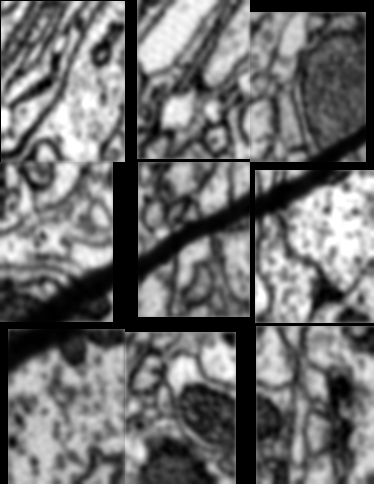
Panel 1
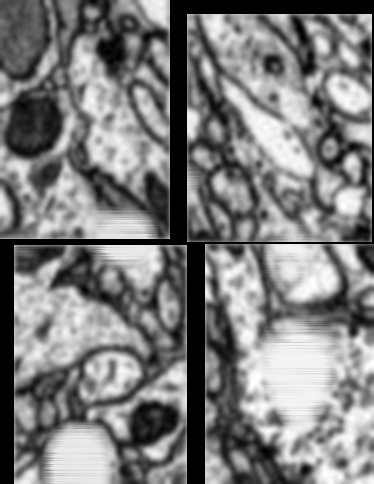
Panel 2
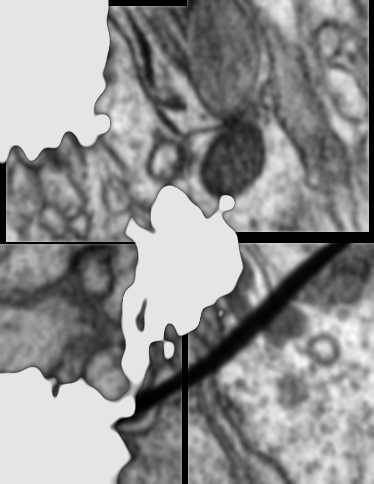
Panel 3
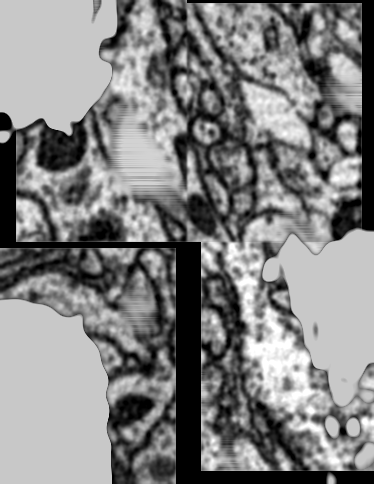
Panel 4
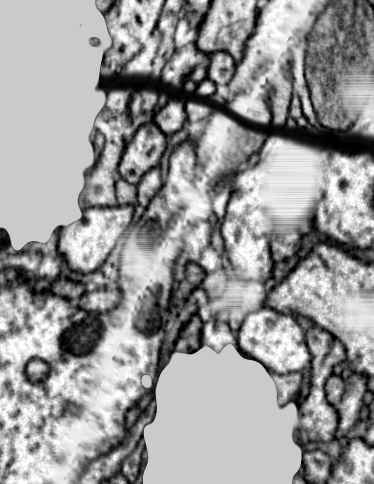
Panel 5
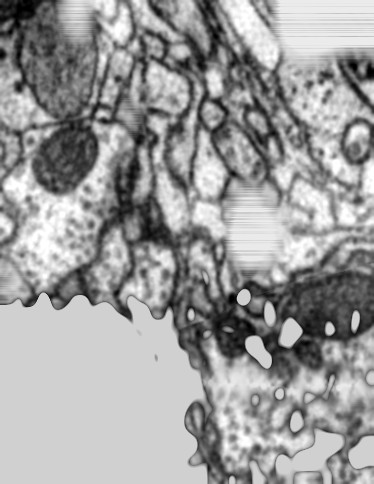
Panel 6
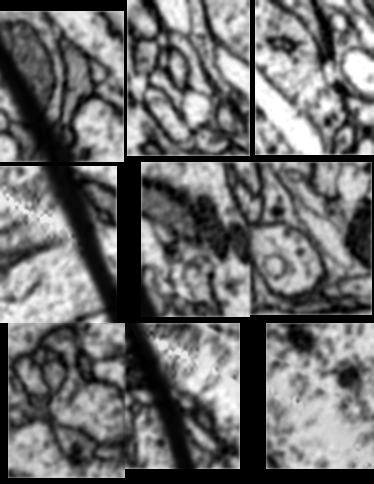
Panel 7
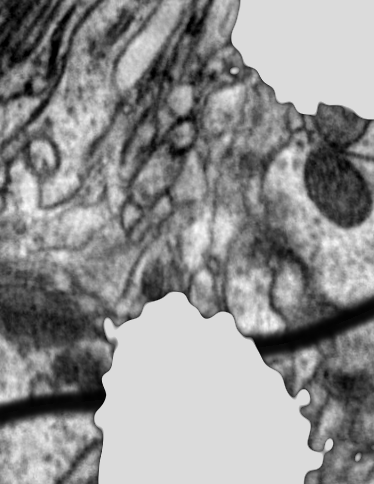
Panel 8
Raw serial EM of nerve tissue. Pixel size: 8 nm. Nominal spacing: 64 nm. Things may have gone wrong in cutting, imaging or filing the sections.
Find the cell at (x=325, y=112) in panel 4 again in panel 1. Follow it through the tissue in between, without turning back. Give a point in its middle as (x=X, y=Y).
(x=37, y=166)

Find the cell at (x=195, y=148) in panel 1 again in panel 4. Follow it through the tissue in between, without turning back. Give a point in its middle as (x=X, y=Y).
(x=229, y=160)

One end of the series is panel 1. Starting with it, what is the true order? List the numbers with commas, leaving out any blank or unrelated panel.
1, 6, 8, 3, 5, 7, 2, 4

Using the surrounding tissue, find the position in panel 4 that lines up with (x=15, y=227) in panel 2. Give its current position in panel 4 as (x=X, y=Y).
(x=16, y=253)

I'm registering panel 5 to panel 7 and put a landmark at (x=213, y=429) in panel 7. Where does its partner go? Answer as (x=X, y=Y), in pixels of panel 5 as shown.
(x=120, y=431)

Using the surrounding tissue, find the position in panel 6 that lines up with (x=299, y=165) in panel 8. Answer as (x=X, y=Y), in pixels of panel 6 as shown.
(x=103, y=138)

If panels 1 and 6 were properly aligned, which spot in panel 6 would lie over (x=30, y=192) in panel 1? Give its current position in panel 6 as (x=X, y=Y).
(x=364, y=172)

